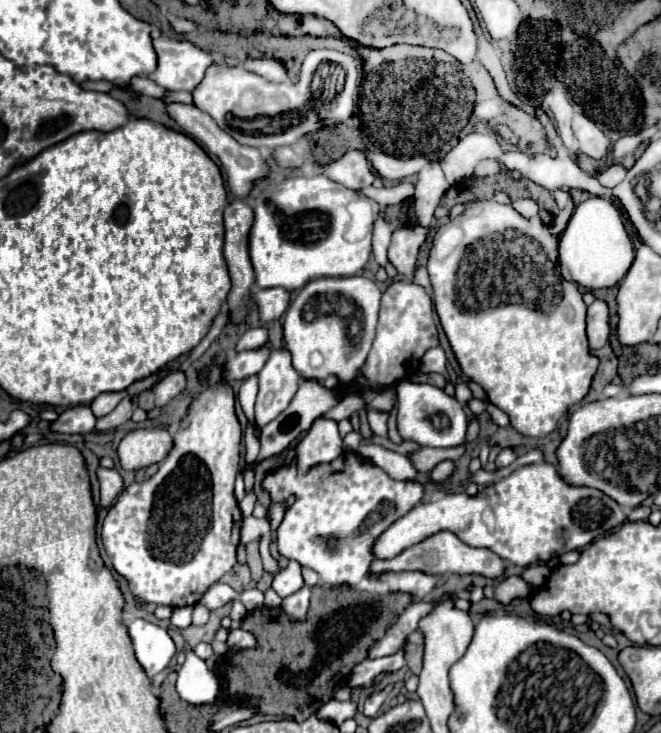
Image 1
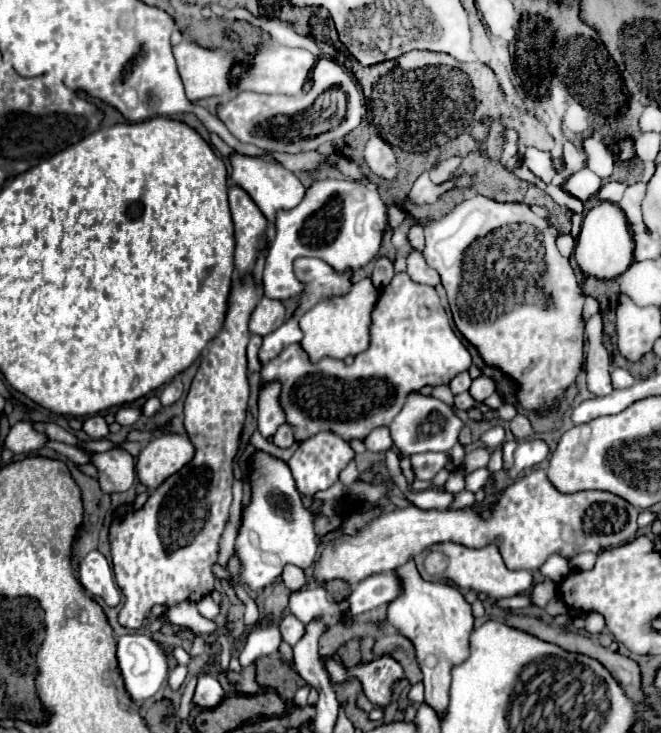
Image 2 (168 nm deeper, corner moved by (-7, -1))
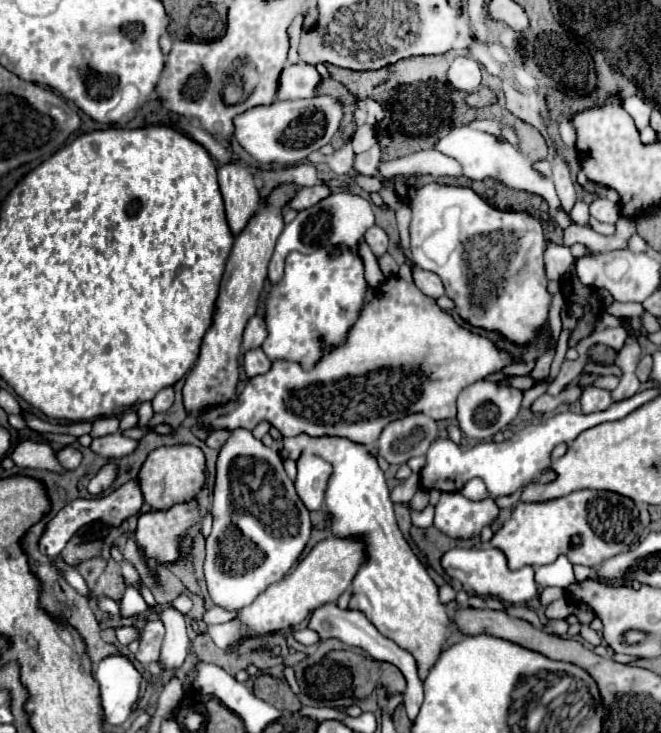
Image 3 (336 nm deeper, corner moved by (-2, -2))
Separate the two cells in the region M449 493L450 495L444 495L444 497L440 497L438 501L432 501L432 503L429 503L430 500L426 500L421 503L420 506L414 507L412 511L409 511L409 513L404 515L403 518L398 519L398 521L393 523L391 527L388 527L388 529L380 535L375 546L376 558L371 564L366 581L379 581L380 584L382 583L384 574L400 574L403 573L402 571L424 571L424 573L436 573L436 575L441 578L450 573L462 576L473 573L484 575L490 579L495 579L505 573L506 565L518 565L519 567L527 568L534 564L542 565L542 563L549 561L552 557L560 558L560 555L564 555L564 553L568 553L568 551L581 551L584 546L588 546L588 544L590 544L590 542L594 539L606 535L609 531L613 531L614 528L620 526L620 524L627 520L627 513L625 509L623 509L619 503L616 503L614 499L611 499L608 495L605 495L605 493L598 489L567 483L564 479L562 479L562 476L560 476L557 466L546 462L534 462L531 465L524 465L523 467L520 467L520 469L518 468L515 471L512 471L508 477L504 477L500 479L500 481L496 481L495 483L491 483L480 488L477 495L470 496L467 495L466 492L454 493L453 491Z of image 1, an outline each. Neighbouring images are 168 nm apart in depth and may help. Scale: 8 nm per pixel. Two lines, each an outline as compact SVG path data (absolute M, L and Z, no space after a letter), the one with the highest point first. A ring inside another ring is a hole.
M546 462L524 465L512 471L508 477L500 479L480 488L477 495L449 492L450 495L440 497L438 501L426 500L420 506L414 507L403 518L398 519L376 541L375 554L378 559L391 559L403 549L420 543L438 533L438 531L452 531L466 545L476 548L488 548L496 553L506 565L518 565L527 568L530 565L542 565L552 557L559 557L568 551L581 551L597 537L602 537L613 531L627 520L627 513L619 503L592 487L576 486L562 479L557 466Z
M438 531L430 537L426 537L420 543L411 545L403 549L400 554L392 556L391 559L378 559L372 562L366 581L379 581L382 583L384 574L400 574L412 571L424 571L424 573L436 573L439 577L454 573L457 575L478 574L487 578L495 579L502 576L505 572L506 562L496 553L488 548L476 548L466 545L452 531Z

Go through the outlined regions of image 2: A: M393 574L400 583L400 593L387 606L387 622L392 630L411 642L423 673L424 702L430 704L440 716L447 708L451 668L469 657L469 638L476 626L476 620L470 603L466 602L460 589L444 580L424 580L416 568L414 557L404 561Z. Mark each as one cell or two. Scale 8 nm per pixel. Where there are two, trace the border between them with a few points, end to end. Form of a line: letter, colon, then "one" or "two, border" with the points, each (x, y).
A: one

